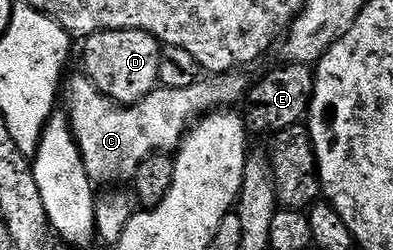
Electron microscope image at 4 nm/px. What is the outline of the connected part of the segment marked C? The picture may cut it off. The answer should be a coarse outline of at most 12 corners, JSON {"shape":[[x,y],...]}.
{"shape":[[241,75],[113,102],[68,80],[69,126],[94,185],[128,184],[194,121],[246,94]]}

